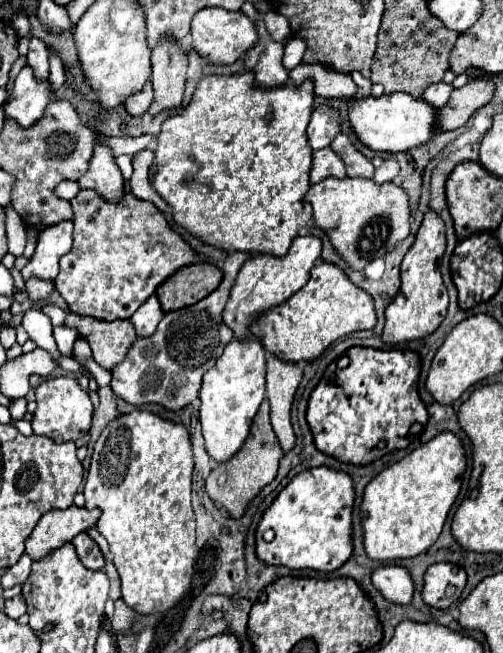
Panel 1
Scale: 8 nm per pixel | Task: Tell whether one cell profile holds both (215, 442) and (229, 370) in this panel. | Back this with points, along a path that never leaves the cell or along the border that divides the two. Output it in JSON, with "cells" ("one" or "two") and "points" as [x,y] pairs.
{"cells":"one","points":[[220,389]]}

